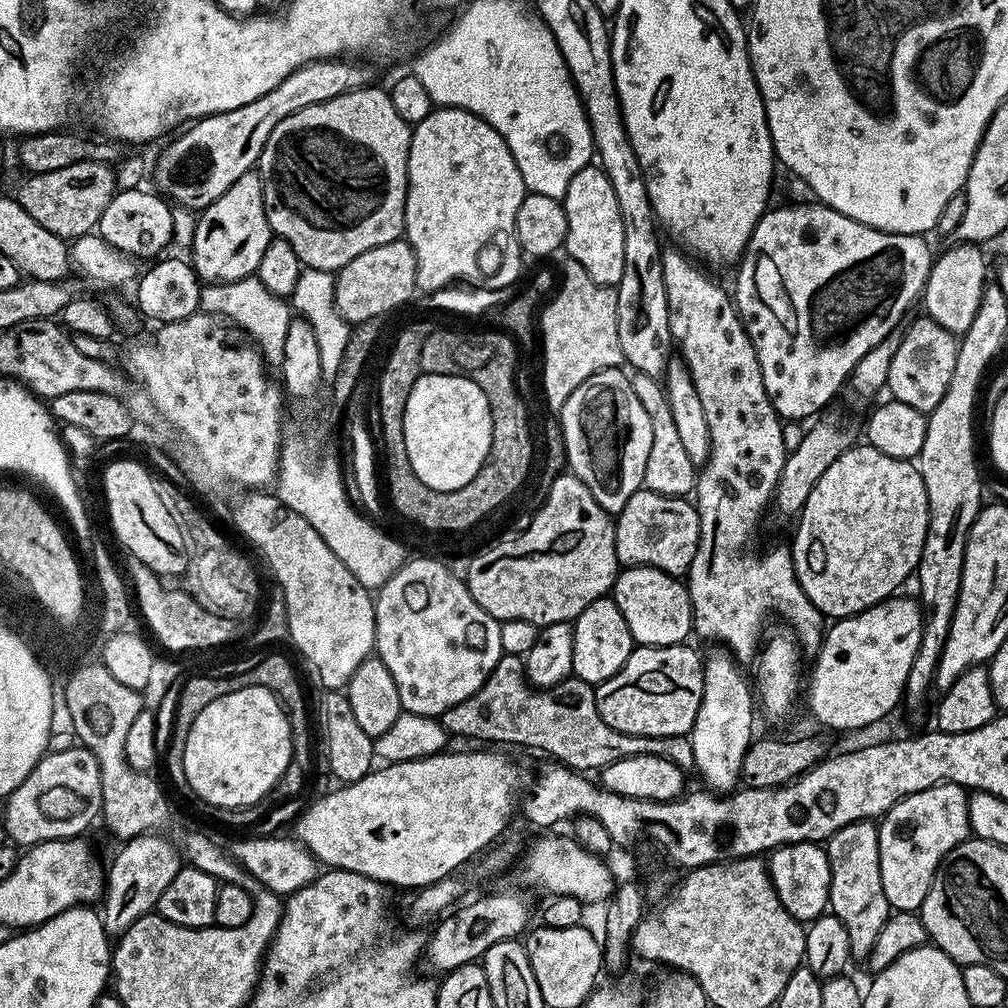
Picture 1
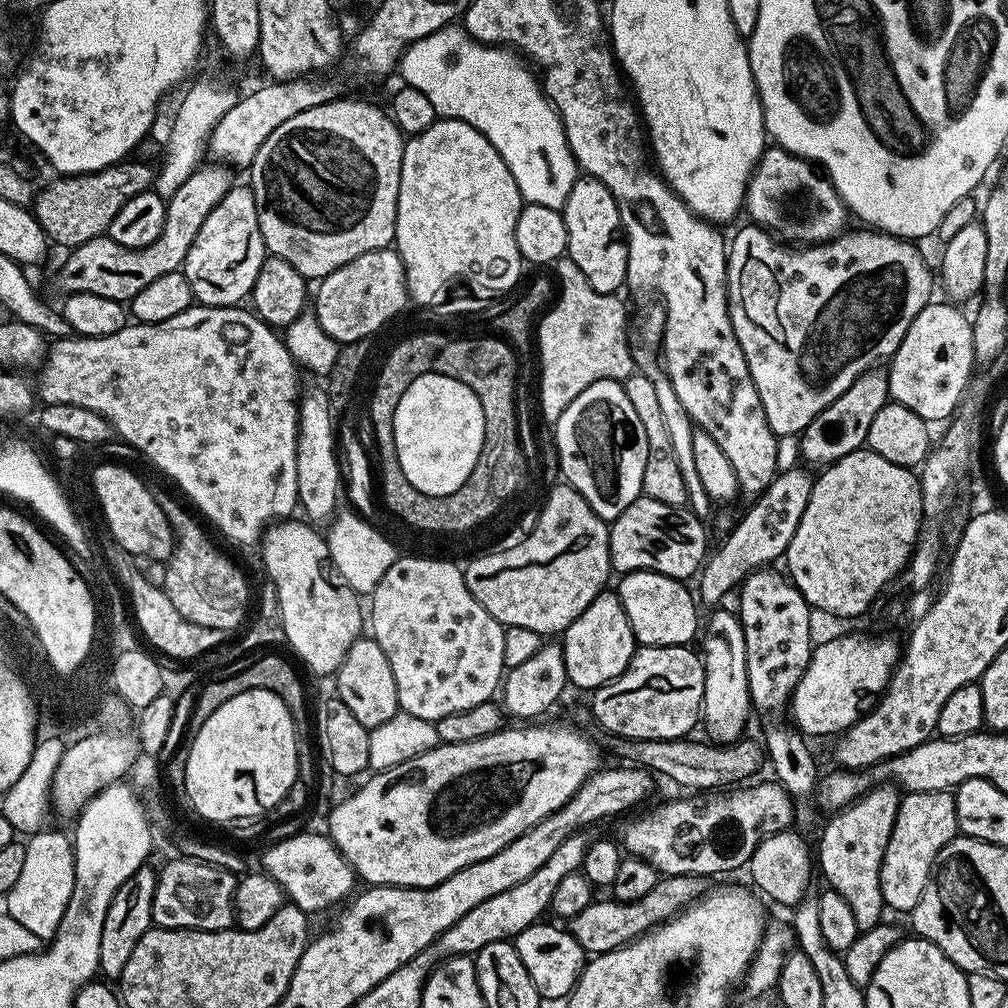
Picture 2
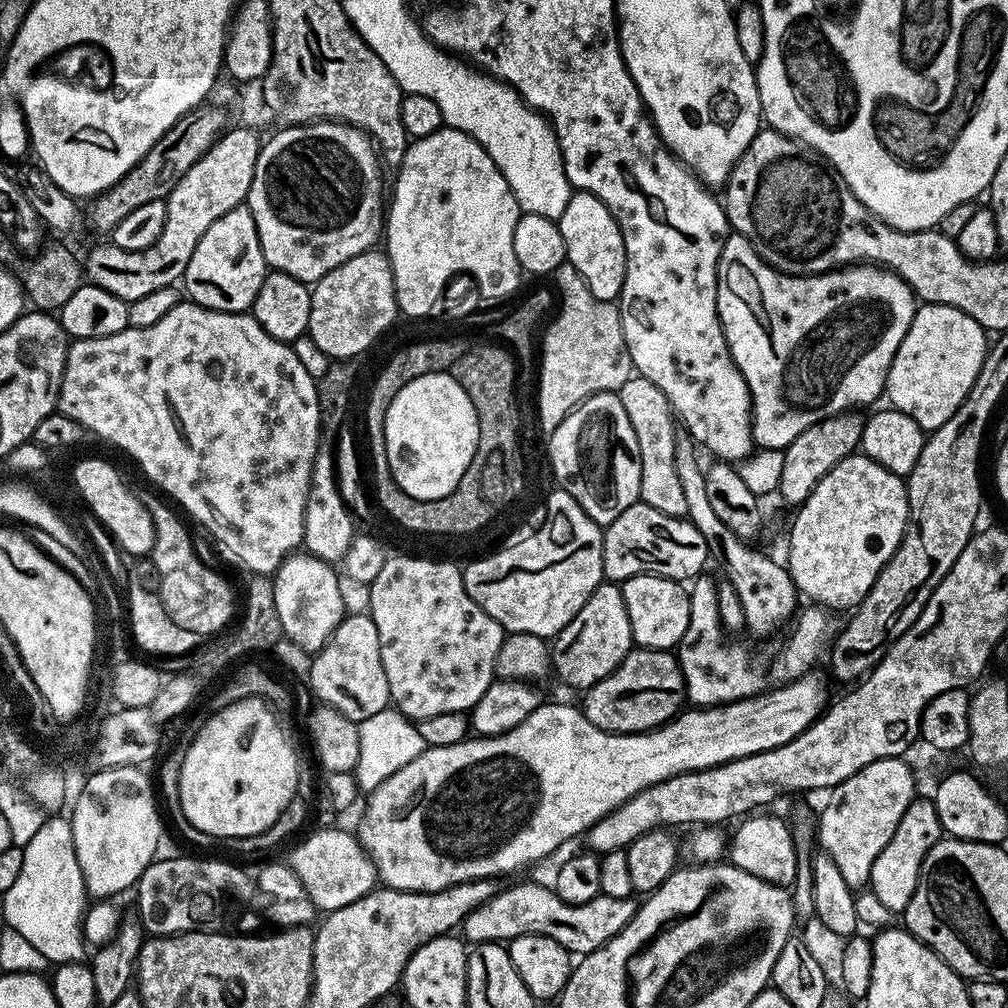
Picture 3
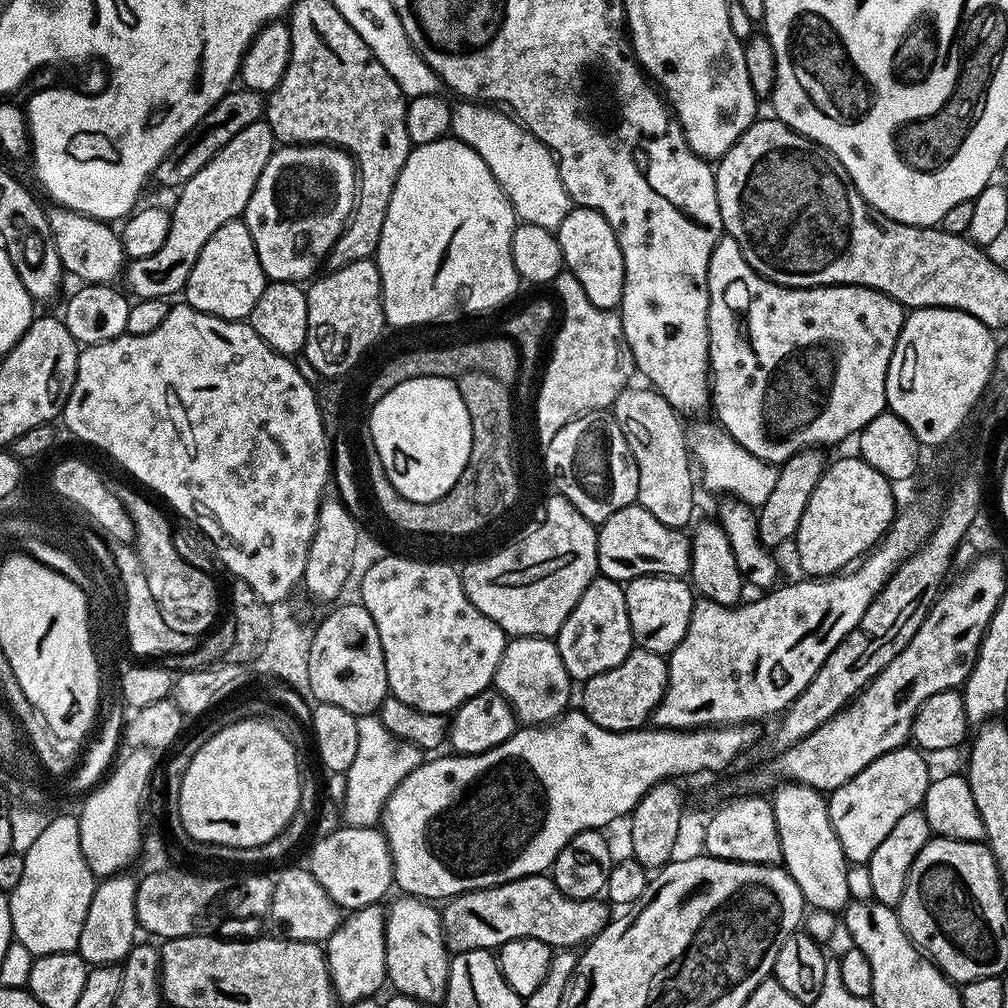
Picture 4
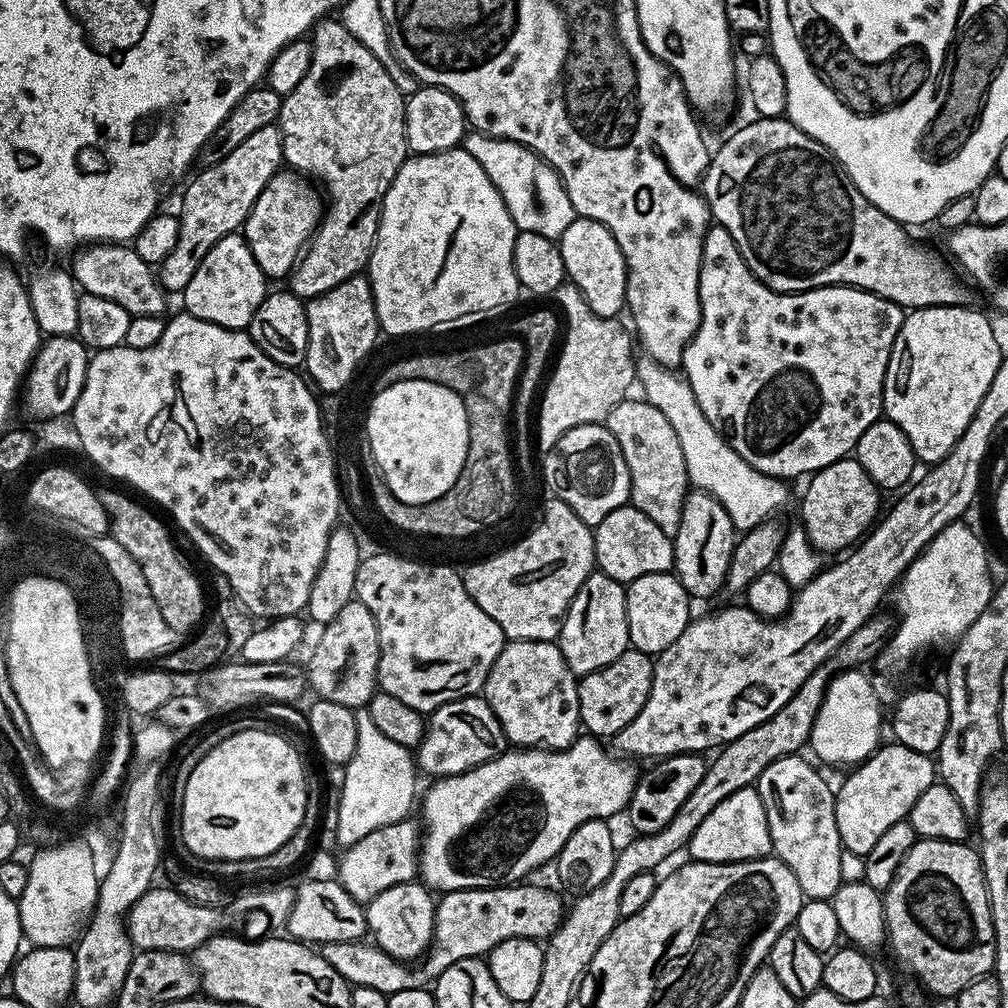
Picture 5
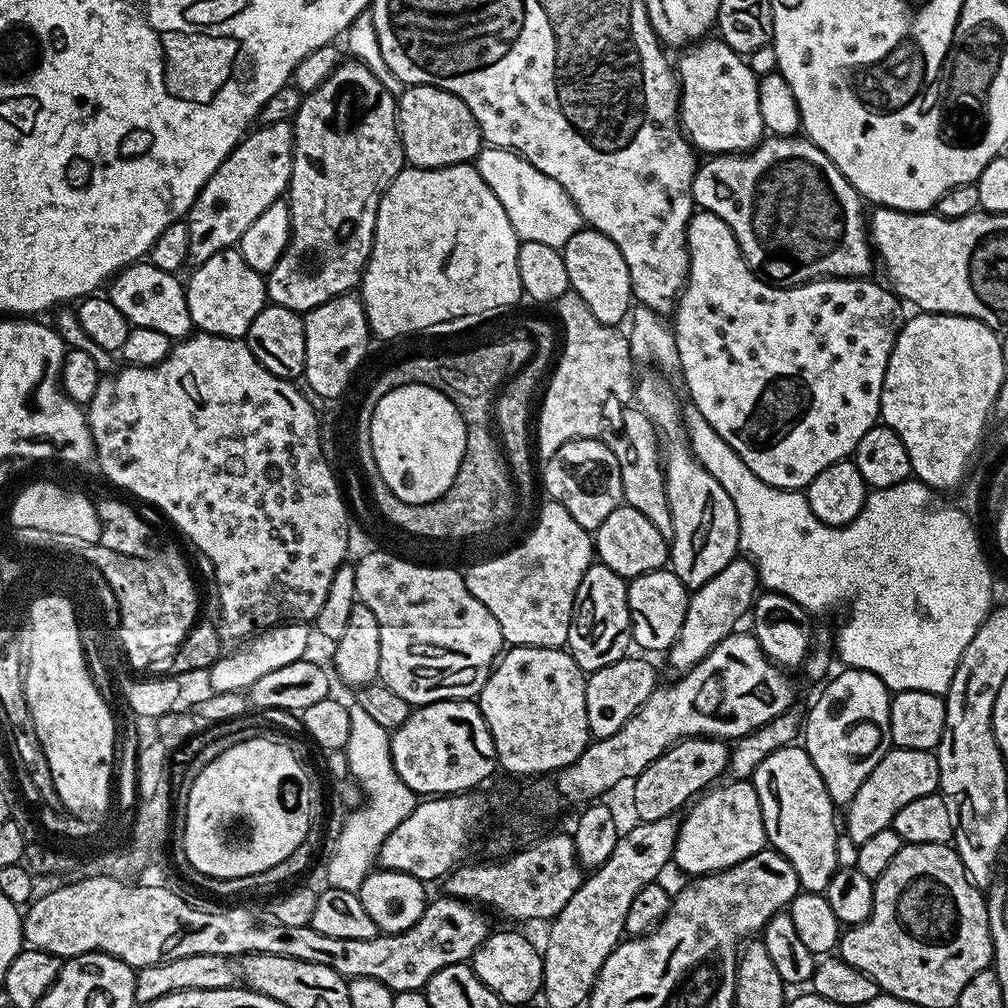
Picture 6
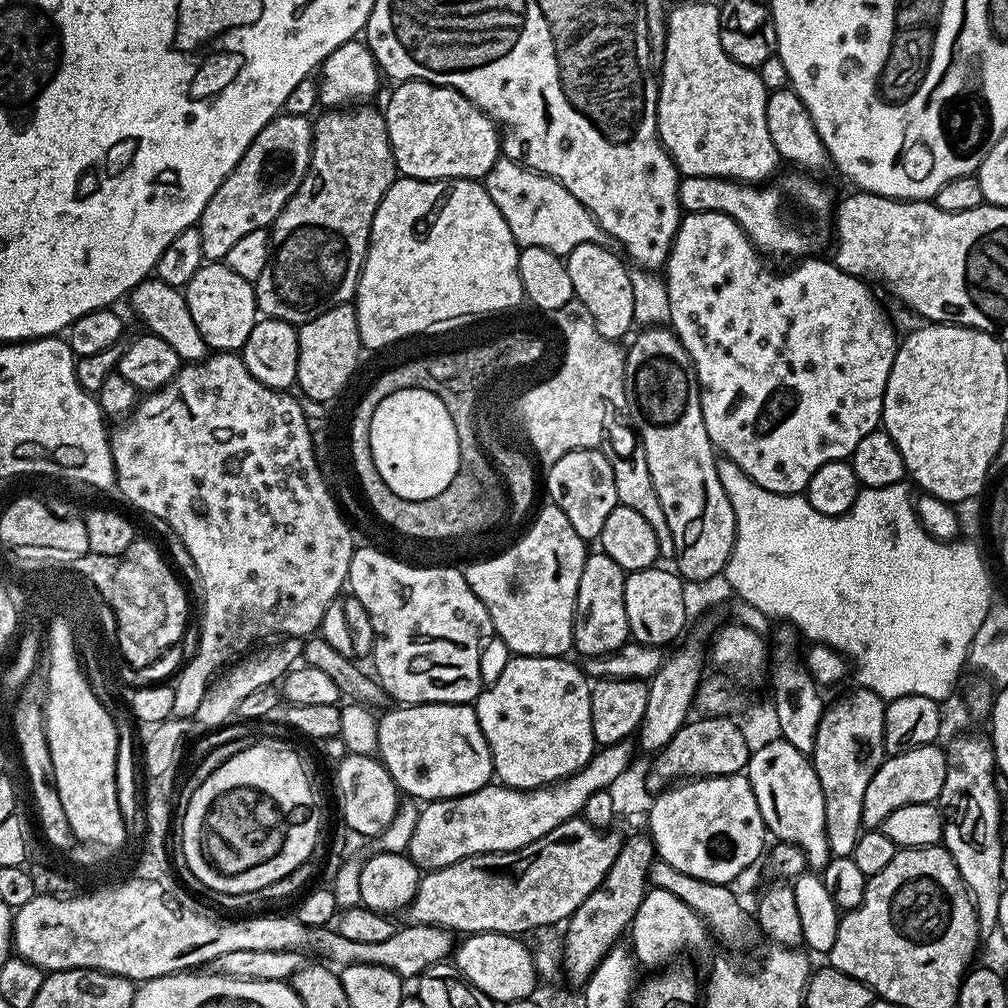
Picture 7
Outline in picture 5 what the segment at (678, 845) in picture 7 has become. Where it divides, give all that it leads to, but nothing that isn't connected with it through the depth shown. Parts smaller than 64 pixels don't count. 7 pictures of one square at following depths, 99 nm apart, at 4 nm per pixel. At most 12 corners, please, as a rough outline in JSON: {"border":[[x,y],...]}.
{"border":[[757,789],[718,802],[694,830],[692,860],[773,855]]}

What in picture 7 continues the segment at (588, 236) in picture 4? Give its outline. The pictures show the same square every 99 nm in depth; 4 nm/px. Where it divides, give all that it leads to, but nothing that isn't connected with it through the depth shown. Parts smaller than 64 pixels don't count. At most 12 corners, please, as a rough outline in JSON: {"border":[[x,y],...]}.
{"border":[[600,242],[567,254],[598,334],[634,328],[632,272]]}

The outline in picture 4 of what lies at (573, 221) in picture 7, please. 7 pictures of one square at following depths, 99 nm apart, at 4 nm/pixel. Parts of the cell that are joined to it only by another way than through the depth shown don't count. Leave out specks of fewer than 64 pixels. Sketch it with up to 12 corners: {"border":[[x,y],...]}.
{"border":[[484,102],[452,108],[451,135],[490,166],[517,221],[570,211],[556,157]]}

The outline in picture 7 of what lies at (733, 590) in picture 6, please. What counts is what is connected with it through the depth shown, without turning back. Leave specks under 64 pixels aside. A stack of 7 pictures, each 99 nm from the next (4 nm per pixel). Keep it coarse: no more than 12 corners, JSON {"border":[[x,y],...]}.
{"border":[[692,640],[649,679],[636,739],[663,749],[687,723],[704,678]]}

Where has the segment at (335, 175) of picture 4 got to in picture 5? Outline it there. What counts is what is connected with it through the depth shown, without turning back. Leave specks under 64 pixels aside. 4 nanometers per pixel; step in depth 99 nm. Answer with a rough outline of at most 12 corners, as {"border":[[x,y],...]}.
{"border":[[281,170],[242,235],[265,277],[287,277],[320,224],[317,185]]}

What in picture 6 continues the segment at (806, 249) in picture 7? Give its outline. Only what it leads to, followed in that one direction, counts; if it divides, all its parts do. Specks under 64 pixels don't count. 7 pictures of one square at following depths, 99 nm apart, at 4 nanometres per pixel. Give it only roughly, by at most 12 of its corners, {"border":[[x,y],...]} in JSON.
{"border":[[817,144],[697,167],[695,207],[777,286],[871,273],[865,201]]}

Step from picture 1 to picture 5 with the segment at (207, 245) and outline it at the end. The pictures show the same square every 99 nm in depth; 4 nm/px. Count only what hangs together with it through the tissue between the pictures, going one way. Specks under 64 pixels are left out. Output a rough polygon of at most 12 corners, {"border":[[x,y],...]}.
{"border":[[248,241],[214,242],[182,293],[194,318],[244,330],[270,291]]}

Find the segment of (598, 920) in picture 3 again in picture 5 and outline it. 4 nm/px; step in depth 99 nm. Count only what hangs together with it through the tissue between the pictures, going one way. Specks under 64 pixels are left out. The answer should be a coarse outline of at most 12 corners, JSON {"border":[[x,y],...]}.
{"border":[[532,882],[436,900],[419,966],[374,942],[318,951],[349,985],[423,988],[510,938],[543,941],[566,904]]}

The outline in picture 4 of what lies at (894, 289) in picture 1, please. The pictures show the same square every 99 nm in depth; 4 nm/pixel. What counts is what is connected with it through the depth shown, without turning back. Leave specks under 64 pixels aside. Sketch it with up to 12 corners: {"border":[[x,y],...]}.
{"border":[[721,235],[711,411],[781,466],[885,411],[906,309]]}

